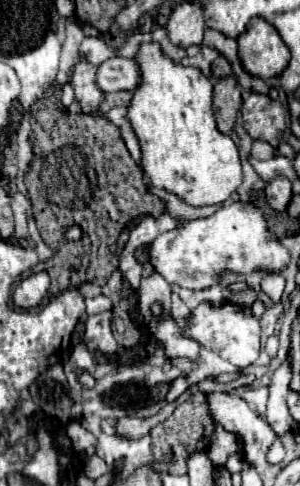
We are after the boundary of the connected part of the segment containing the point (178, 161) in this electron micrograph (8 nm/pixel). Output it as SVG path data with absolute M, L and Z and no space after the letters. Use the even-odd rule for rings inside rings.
M140 43L134 57L140 69L140 83L134 89L132 101L128 105L126 119L130 121L142 151L142 169L150 177L154 187L166 189L188 205L216 205L224 203L242 183L242 169L238 159L238 149L234 141L216 129L212 113L212 83L202 75L198 67L186 67L172 61L160 47L160 43Z

